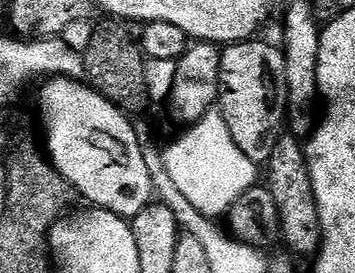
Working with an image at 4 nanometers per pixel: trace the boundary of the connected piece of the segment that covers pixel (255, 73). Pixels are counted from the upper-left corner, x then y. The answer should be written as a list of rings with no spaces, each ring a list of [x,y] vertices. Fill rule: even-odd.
[[[256,41],[233,42],[223,47],[218,109],[226,120],[226,128],[230,128],[230,136],[234,136],[234,144],[252,162],[266,164],[274,152],[274,144],[278,144],[286,130],[286,60],[279,45]]]

